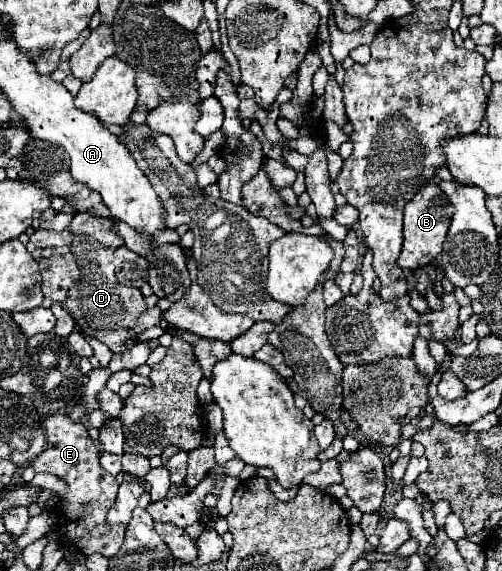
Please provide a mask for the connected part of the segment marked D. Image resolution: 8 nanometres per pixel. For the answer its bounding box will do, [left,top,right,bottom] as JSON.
[27,213,147,353]

